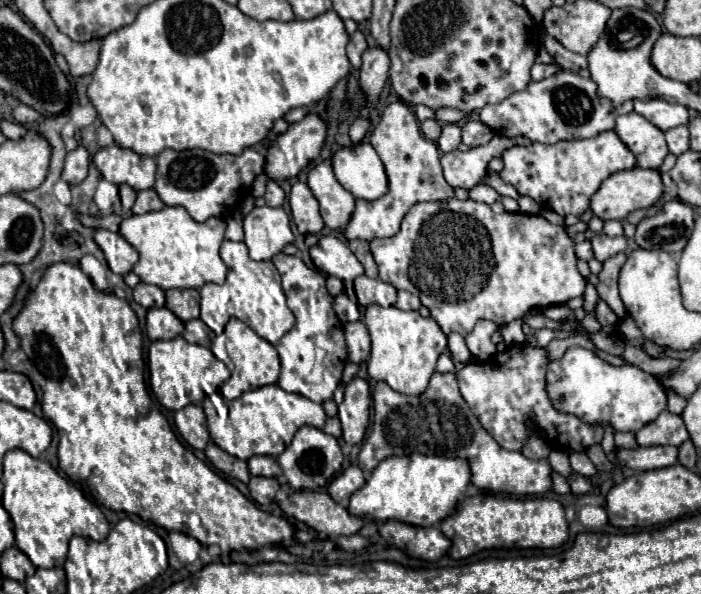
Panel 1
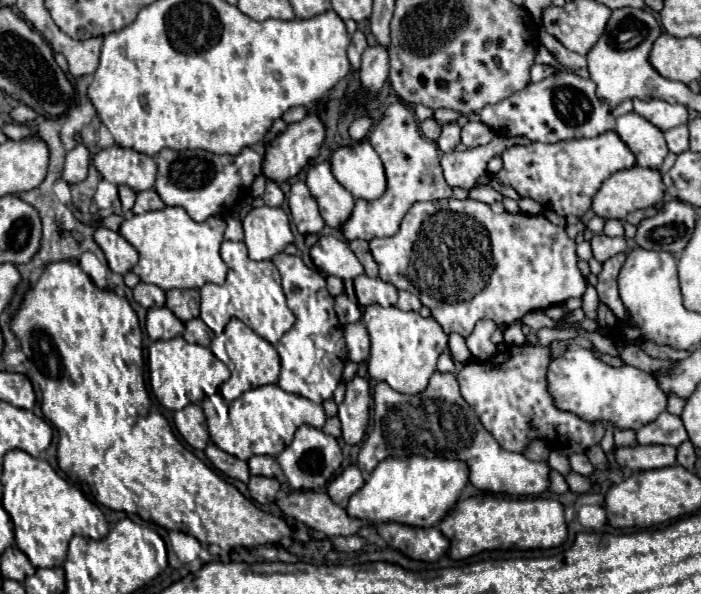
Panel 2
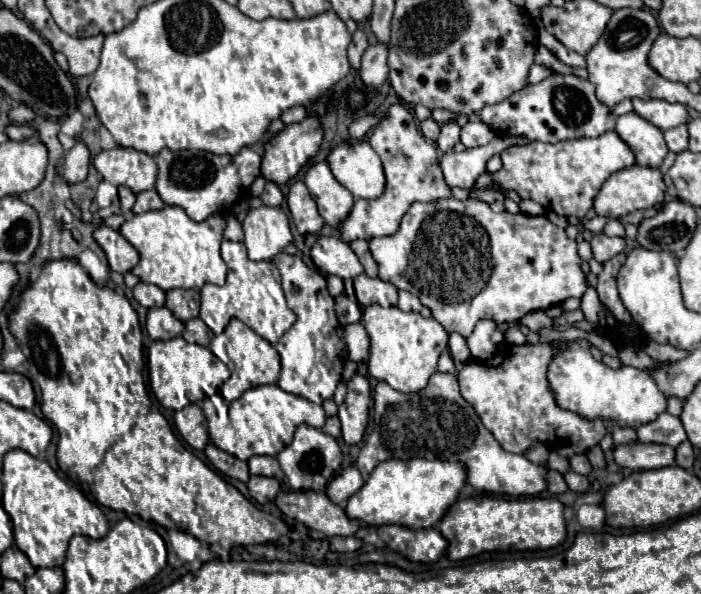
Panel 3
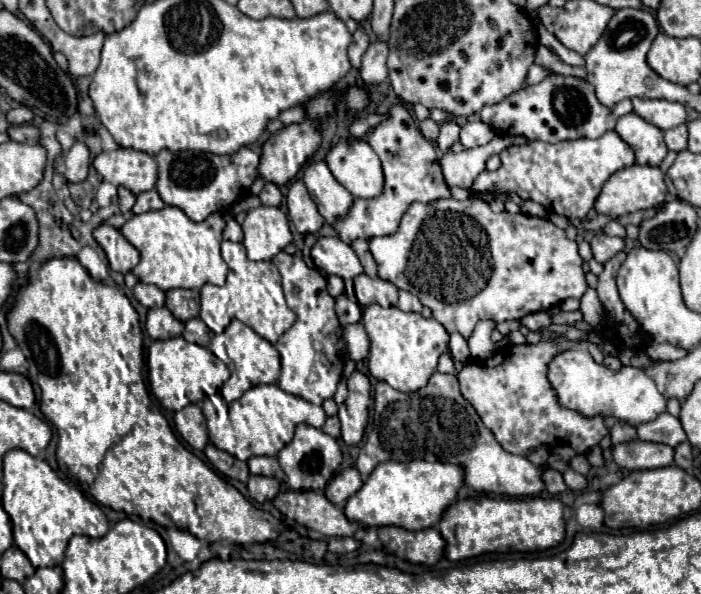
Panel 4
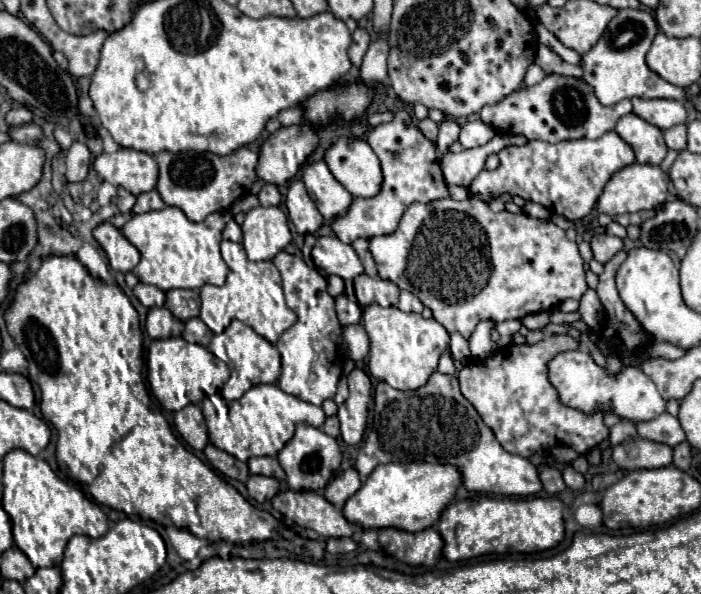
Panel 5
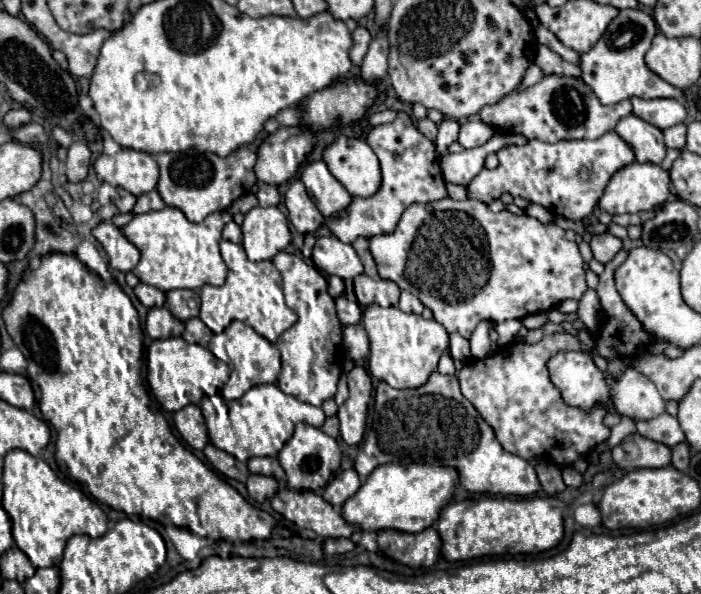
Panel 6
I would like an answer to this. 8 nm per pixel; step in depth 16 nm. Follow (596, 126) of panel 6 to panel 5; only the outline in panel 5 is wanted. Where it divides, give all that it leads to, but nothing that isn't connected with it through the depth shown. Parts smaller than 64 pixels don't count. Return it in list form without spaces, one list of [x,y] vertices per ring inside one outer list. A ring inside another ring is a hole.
[[[548,74],[542,82],[512,92],[498,104],[484,106],[480,112],[482,122],[492,126],[496,132],[504,134],[522,134],[528,140],[542,142],[560,142],[560,140],[576,140],[576,138],[600,138],[604,132],[614,130],[616,120],[624,114],[632,112],[630,100],[620,102],[616,108],[602,106],[594,96],[590,84],[582,78]]]

